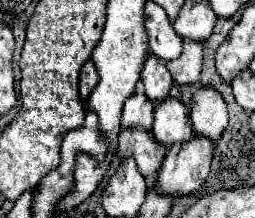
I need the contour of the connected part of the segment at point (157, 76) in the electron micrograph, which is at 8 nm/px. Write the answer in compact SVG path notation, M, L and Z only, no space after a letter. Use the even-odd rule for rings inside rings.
M148 55L144 69L142 69L142 83L146 87L146 97L158 105L162 103L172 89L172 75L166 71L166 63Z

